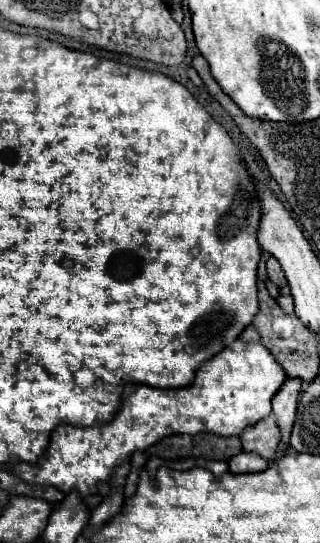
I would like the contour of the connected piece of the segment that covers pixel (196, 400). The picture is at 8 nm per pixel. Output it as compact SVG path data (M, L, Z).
M236 339L220 355L202 363L190 387L166 391L146 385L128 385L122 395L122 409L110 423L90 429L72 425L56 427L46 455L36 465L36 473L18 477L30 485L52 485L64 495L72 491L78 491L82 497L96 494L98 481L108 481L114 469L126 463L132 453L144 451L168 435L240 435L244 427L256 425L270 415L270 401L284 381L284 371L280 371L280 365L266 347Z

